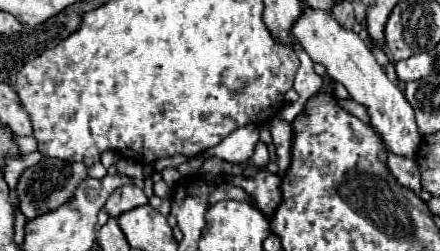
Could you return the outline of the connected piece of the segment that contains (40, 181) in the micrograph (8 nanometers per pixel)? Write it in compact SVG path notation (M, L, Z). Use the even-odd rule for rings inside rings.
M45 158L37 166L27 168L17 184L17 194L21 200L21 212L27 216L27 220L37 218L43 212L55 210L61 204L69 202L71 196L75 194L77 186L87 178L87 168L85 164L79 162L65 162L65 160L55 160L55 158Z

